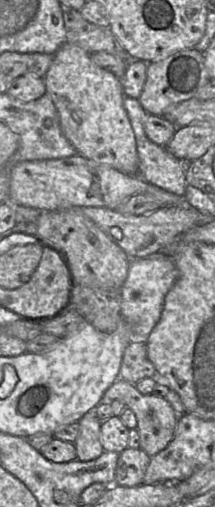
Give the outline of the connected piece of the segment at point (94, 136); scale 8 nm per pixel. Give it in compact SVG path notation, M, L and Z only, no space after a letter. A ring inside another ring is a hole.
M68 42L53 54L53 61L43 79L46 94L58 111L61 131L78 154L122 173L137 175L136 139L123 106L125 95L120 79L96 65L91 54Z

